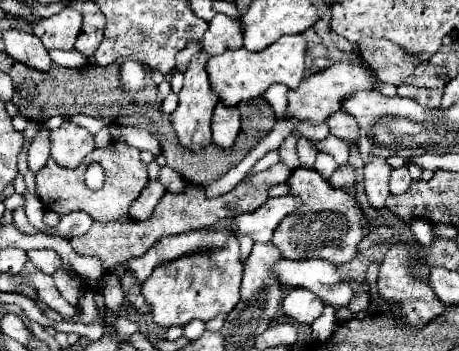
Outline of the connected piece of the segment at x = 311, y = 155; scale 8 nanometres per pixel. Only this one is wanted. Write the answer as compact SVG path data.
M302 137L302 139L298 139L296 151L298 151L298 155L300 155L300 163L302 163L302 167L312 169L312 167L314 167L314 161L316 161L316 155L318 155L316 147L314 147L308 139Z

